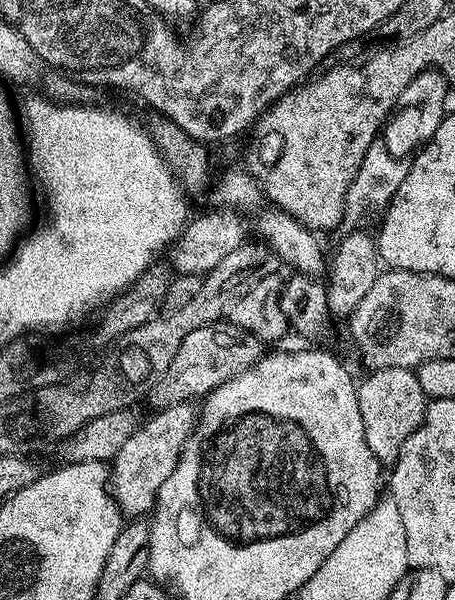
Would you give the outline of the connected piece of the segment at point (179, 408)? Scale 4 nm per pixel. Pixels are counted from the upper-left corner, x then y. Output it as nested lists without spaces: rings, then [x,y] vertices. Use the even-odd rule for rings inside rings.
[[[194,401],[178,402],[154,412],[156,414],[147,423],[144,421],[138,425],[109,466],[111,494],[120,511],[131,520],[142,519],[154,511],[155,496],[159,493],[161,484],[169,480],[173,468],[177,468],[177,460],[194,432],[197,421],[197,406]]]

